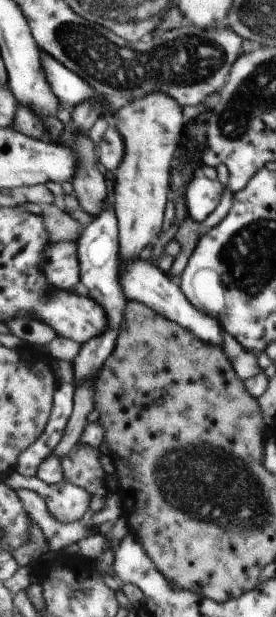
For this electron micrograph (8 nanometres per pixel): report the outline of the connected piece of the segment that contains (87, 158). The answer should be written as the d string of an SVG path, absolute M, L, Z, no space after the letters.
M81 138L73 146L81 154L81 170L73 182L74 190L81 200L81 206L89 214L99 216L103 212L103 204L107 198L107 182L105 174L99 170L95 144L91 138Z

